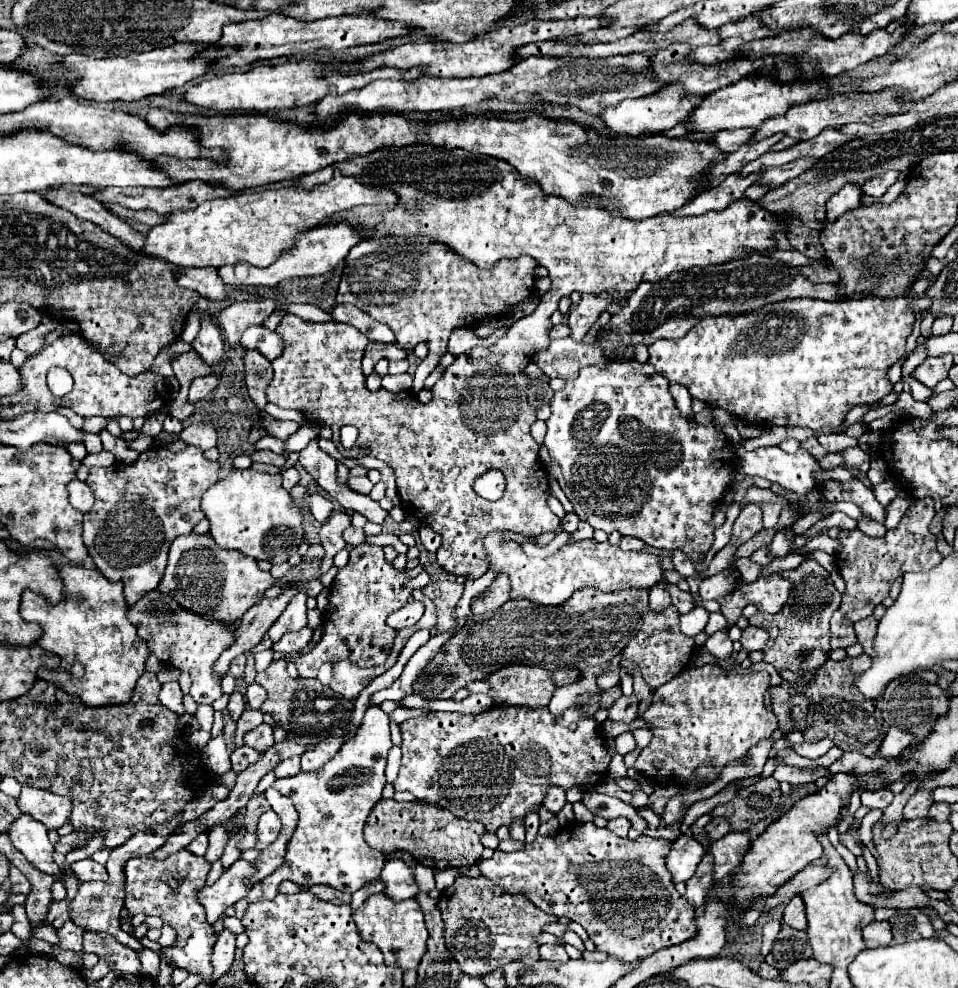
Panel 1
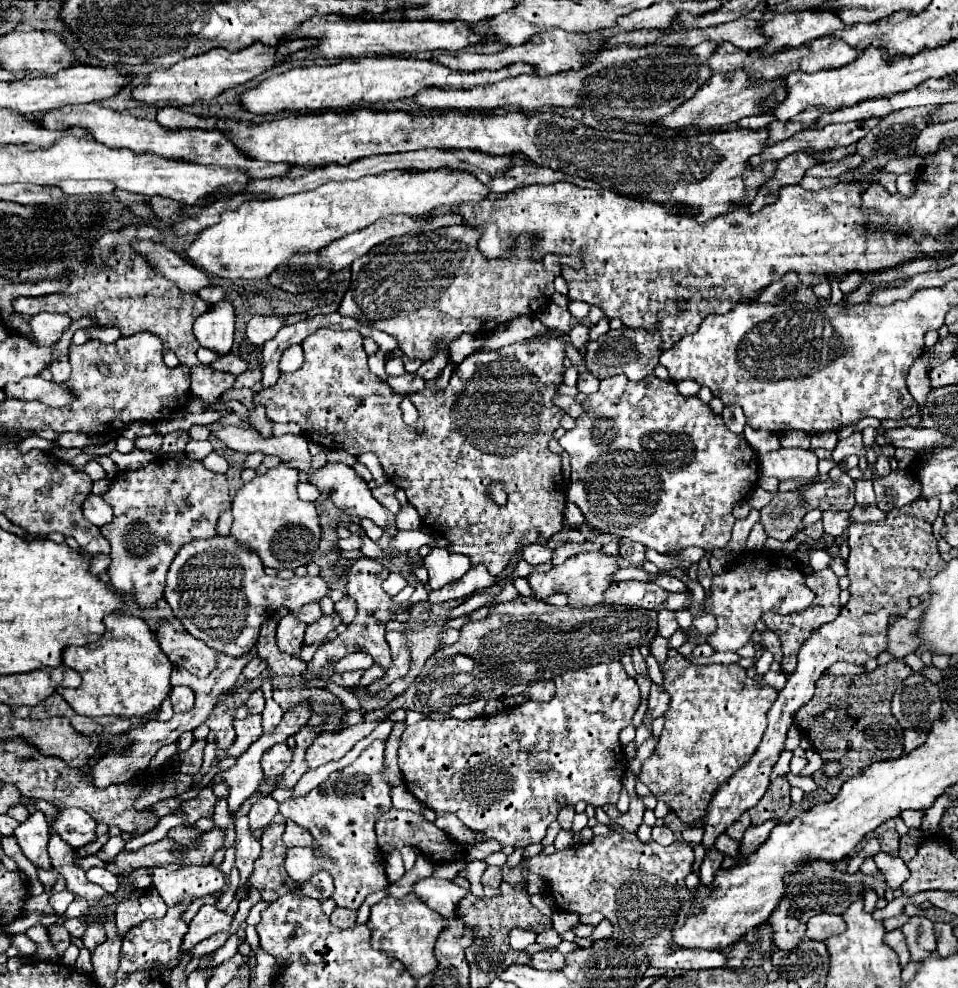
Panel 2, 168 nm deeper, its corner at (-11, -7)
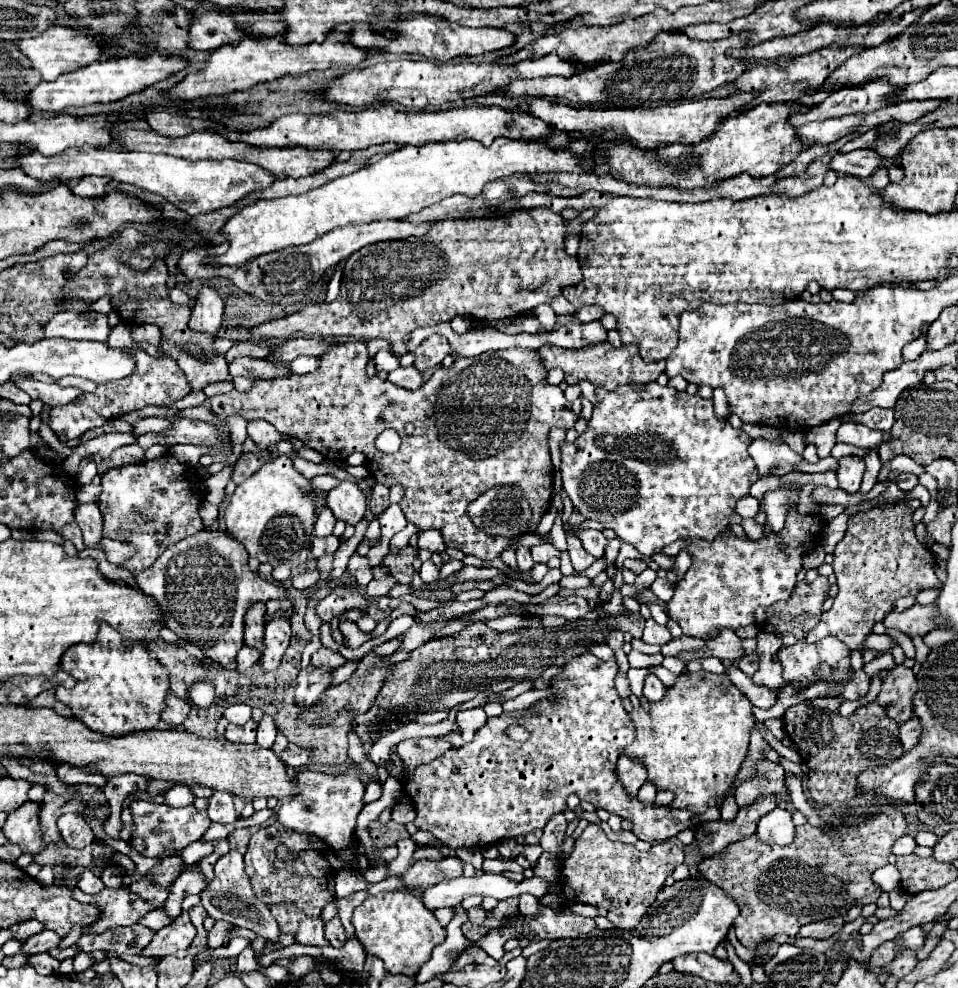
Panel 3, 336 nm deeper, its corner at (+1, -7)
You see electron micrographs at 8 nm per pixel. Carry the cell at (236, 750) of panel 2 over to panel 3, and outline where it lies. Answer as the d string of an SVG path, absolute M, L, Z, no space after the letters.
M248 721L246 725L228 725L226 729L226 739L234 743L256 743L256 729L258 725L254 721Z

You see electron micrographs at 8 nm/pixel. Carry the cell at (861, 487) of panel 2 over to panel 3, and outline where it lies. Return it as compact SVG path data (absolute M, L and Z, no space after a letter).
M848 455L848 457L838 459L836 473L838 473L840 487L844 491L848 491L848 493L856 493L860 489L862 475L864 475L864 461L862 461L862 457Z

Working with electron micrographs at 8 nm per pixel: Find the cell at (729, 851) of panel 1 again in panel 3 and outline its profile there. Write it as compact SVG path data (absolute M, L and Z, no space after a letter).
M774 809L760 819L756 835L768 845L790 845L796 835L792 813L786 809Z

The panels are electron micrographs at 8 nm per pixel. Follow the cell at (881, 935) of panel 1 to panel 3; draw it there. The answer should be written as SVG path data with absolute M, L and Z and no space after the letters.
M886 941L884 945L880 945L874 953L872 953L872 957L870 957L870 965L878 965L878 967L882 967L882 965L888 965L892 959L896 957L896 949L894 949L894 941Z

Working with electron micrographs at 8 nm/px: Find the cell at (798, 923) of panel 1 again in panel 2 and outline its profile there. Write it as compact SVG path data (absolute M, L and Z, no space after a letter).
M818 913L810 917L806 923L806 937L812 941L826 941L828 937L842 931L844 931L844 921L840 921L840 915Z

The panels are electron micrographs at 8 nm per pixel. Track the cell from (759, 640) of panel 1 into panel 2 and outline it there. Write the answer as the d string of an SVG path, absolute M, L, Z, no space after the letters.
M766 629L766 631L762 633L762 645L764 645L764 649L766 649L766 651L770 651L770 653L774 655L774 659L776 659L776 661L780 661L780 659L782 659L780 641L778 641L778 637L776 637L770 629Z

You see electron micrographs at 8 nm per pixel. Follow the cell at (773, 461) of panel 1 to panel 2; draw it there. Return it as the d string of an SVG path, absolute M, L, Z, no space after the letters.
M780 449L760 457L760 475L788 479L812 479L818 475L818 457L814 451L804 449Z

